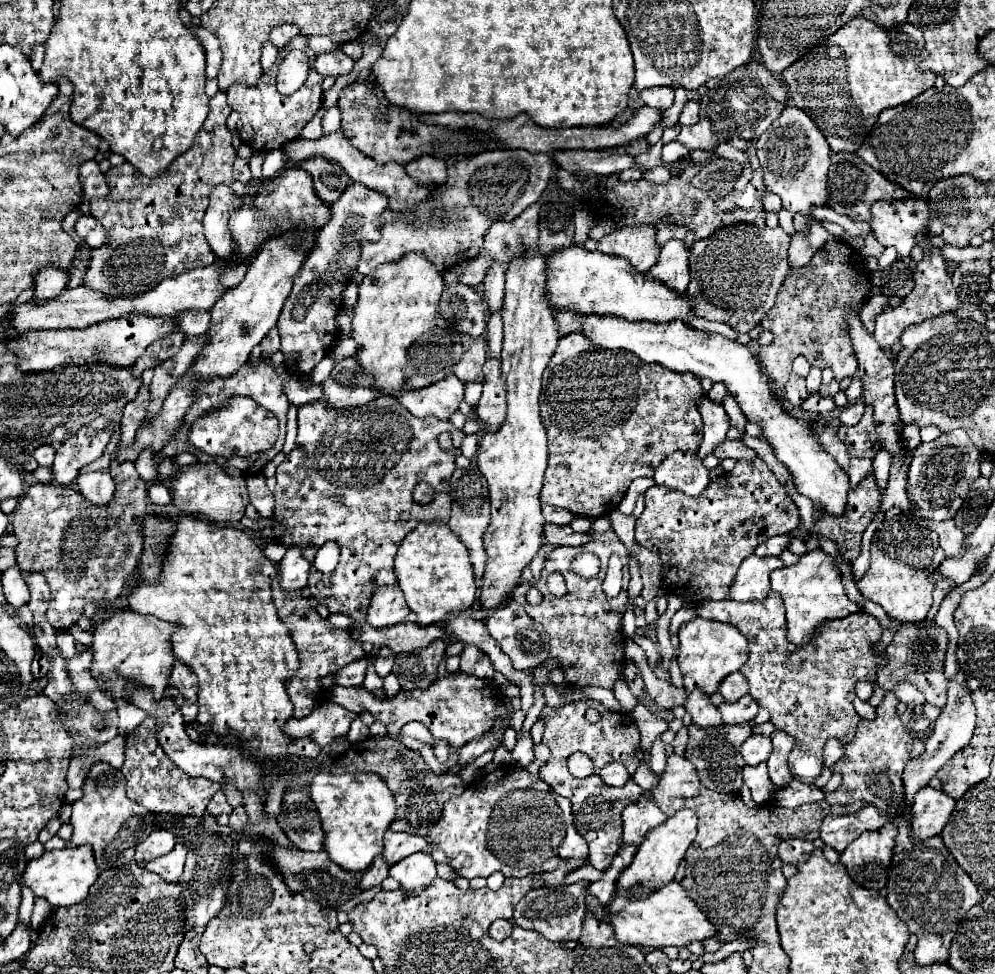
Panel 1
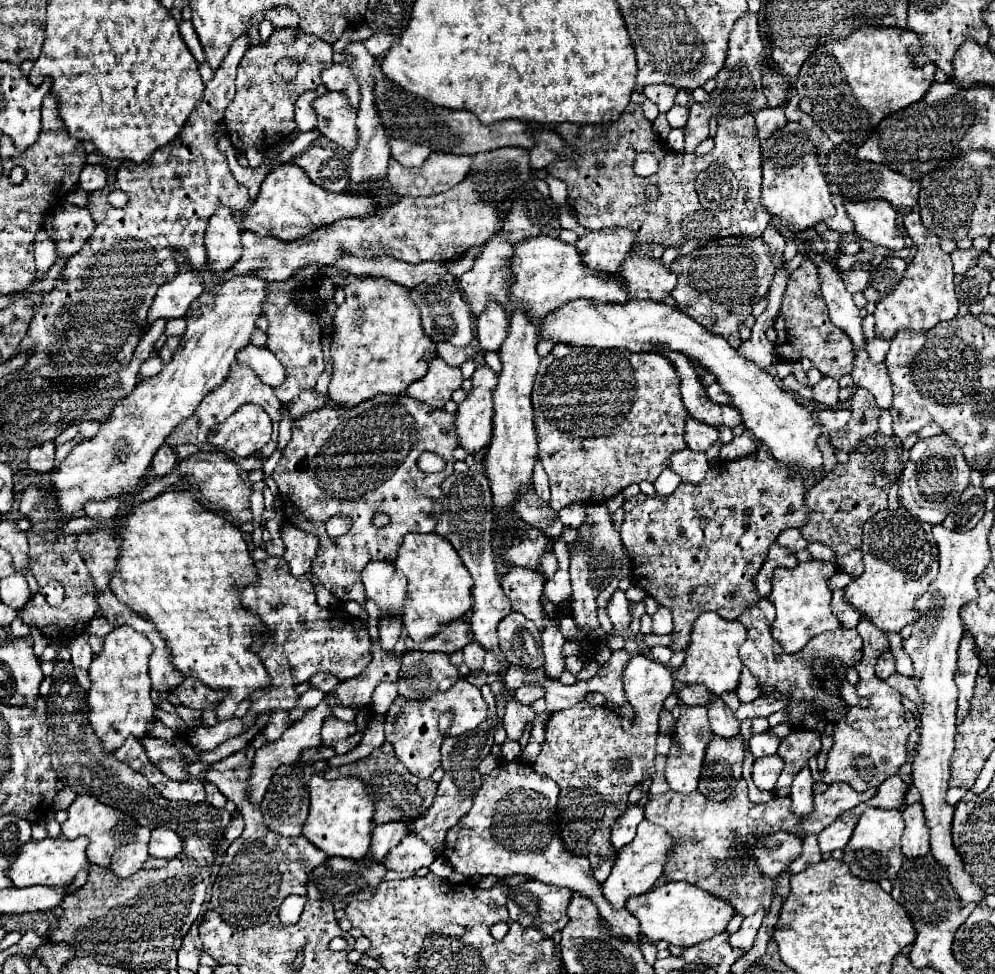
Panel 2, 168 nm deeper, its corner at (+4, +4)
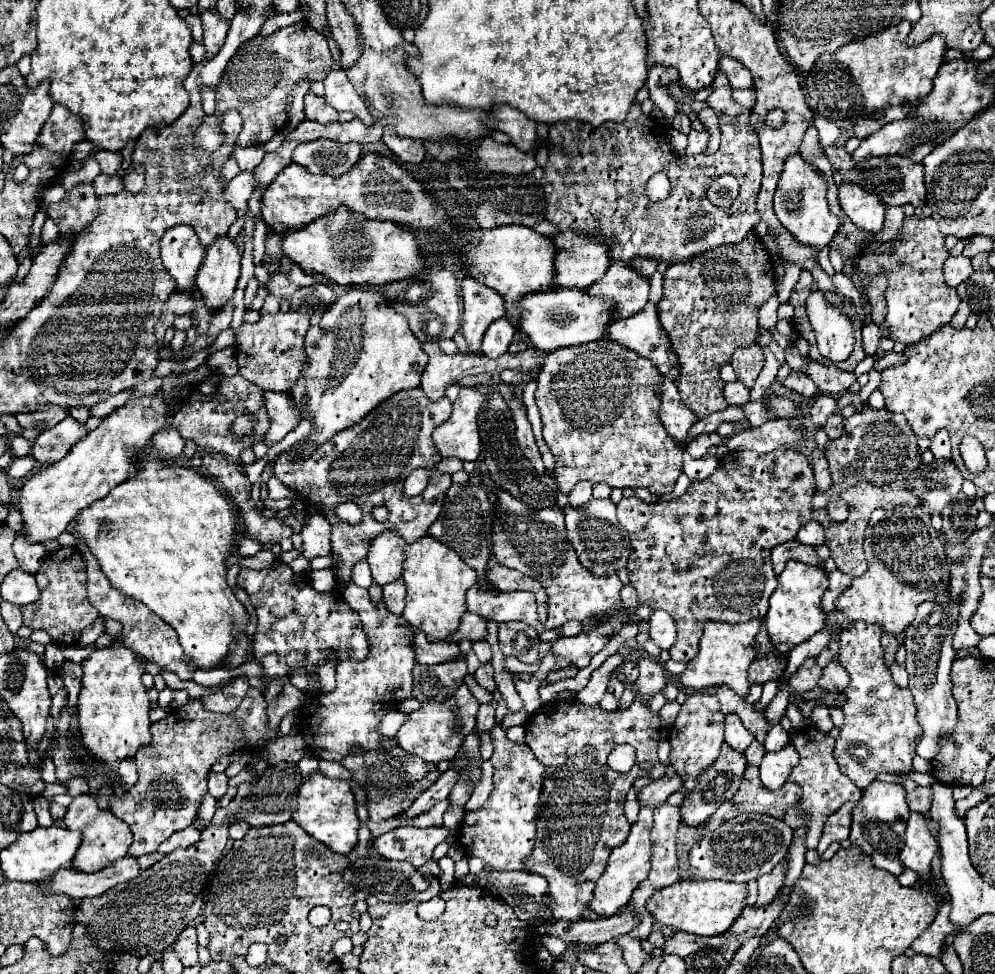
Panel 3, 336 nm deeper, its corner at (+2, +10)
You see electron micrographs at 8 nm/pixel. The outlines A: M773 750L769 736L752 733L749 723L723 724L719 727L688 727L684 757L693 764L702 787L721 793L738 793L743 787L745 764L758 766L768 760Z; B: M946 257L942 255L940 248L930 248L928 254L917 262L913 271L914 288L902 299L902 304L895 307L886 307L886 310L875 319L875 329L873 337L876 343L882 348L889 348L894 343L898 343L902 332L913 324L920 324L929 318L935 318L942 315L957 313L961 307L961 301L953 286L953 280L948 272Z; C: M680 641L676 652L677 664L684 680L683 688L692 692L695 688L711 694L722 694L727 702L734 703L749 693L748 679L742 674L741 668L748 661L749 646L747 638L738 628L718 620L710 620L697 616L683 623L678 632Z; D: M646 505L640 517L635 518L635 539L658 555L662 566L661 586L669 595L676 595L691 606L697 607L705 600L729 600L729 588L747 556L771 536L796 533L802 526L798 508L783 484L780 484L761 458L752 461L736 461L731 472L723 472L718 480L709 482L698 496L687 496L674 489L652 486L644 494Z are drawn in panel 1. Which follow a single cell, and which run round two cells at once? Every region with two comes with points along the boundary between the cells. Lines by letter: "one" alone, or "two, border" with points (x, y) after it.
A: two, border (752, 733), (739, 747), (745, 763)
B: one
C: two, border (740, 671), (730, 673), (721, 682), (717, 689), (718, 691)
D: one

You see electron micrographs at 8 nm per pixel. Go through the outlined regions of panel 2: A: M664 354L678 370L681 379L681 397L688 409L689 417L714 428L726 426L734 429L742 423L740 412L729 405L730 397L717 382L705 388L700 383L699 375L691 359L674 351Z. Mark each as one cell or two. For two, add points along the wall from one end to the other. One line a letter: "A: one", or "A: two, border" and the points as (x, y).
A: two, border (705, 388), (706, 394), (714, 402), (728, 405)

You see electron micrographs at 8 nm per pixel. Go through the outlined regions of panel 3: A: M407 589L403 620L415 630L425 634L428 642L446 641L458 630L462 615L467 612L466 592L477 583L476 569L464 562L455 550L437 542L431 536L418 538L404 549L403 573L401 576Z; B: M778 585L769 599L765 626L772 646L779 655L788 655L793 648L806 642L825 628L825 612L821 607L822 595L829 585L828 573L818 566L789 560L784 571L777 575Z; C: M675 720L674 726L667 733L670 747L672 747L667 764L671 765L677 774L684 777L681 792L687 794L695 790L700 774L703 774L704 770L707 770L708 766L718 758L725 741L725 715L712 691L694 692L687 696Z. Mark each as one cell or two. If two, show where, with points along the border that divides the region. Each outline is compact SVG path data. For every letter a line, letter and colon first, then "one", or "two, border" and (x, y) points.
A: one
B: one
C: one

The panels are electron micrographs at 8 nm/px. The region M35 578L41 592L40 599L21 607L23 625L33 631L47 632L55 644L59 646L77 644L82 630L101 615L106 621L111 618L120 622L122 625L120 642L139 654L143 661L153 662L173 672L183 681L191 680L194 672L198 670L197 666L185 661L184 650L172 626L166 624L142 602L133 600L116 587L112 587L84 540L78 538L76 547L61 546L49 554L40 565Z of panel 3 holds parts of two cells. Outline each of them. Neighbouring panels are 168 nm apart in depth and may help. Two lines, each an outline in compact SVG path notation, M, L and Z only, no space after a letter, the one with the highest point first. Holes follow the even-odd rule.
M78 538L76 547L81 550L81 554L85 558L88 602L95 610L98 610L99 615L103 616L106 621L111 618L120 622L122 625L122 635L119 637L120 642L129 650L139 654L143 661L153 662L159 667L173 672L180 680L191 680L198 668L193 666L192 663L185 661L184 650L172 626L166 624L162 618L159 618L157 614L154 614L142 602L133 600L116 589L116 587L112 587L112 584L110 584L108 578L102 572L100 563L94 554L90 552L84 540Z
M74 546L59 547L43 560L35 578L41 592L40 599L21 607L23 625L33 631L47 632L59 646L77 644L82 630L99 615L98 610L88 602L85 558L81 550Z

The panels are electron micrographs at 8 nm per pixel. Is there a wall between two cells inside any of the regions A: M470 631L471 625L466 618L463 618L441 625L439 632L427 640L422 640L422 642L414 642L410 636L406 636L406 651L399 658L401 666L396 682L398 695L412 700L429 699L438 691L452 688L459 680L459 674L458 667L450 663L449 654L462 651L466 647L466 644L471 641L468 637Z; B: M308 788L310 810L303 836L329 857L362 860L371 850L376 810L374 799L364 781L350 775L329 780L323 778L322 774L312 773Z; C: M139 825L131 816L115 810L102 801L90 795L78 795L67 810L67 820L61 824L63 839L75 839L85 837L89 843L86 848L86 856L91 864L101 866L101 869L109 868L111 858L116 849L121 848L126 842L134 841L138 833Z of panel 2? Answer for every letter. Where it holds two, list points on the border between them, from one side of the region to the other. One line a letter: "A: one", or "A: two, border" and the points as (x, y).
A: two, border (406, 651), (408, 649), (441, 651), (448, 655)
B: one
C: one

